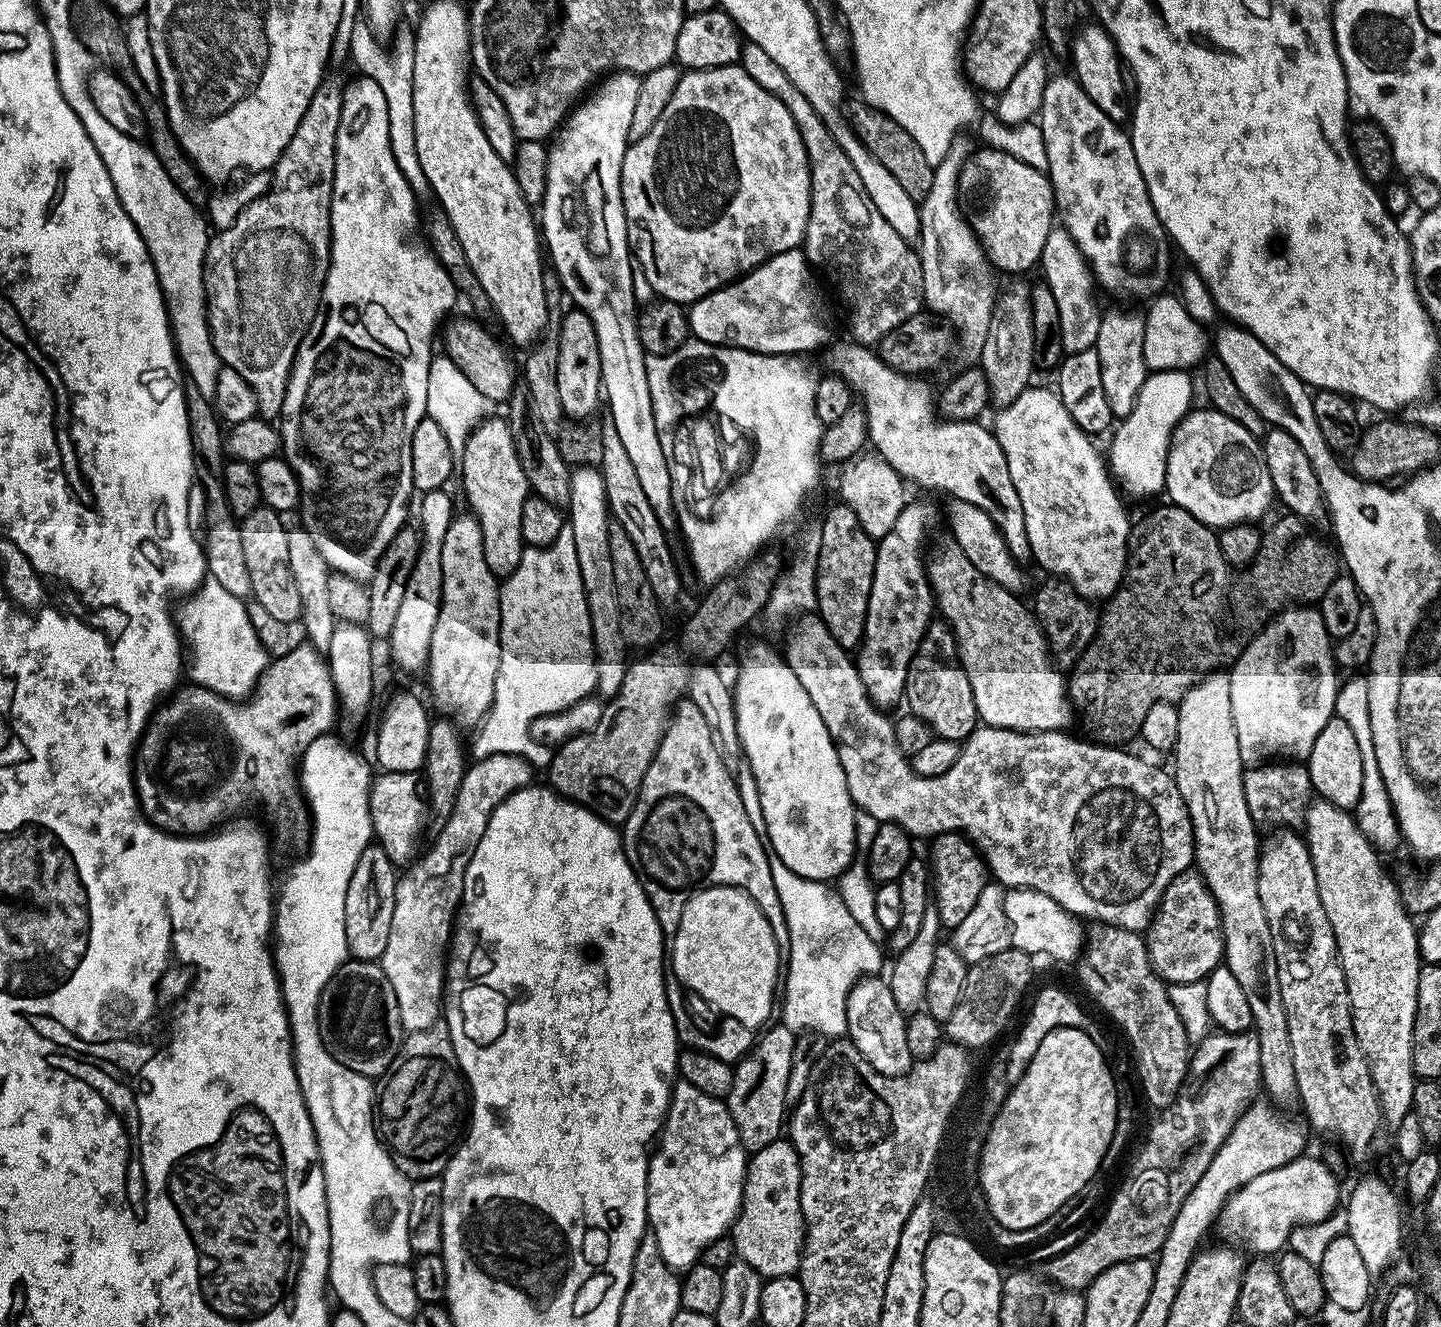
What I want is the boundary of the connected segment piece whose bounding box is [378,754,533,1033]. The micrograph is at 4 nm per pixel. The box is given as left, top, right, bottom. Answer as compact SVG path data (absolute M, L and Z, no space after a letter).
M494 754L490 758L482 758L467 765L462 786L458 786L458 794L454 802L454 810L443 821L440 833L432 844L432 849L421 855L407 869L408 872L396 882L396 901L394 902L393 922L390 925L390 938L387 939L386 950L379 958L380 969L390 982L390 990L394 990L394 998L398 998L398 1018L402 1022L405 1033L421 1032L441 1019L442 1001L446 987L446 957L450 951L450 941L454 931L454 921L460 906L466 866L478 846L482 842L482 834L486 834L486 826L494 814L496 807L512 792L527 788L533 783L533 765L521 756L510 754Z

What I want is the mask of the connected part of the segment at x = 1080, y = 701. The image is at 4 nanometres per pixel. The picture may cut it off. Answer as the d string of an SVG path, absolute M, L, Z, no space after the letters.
M1164 502L1161 508L1146 513L1137 524L1135 521L1128 533L1128 562L1124 566L1124 576L1120 579L1120 584L1115 592L1107 597L1106 603L1103 605L1103 607L1105 606L1104 612L1102 608L1098 616L1094 638L1090 642L1090 646L1086 646L1086 650L1075 664L1071 665L1070 675L1066 680L1072 707L1078 713L1078 720L1084 723L1085 730L1089 732L1087 735L1093 741L1105 746L1124 746L1127 745L1127 740L1136 740L1140 735L1143 718L1149 713L1150 706L1158 702L1176 704L1203 676L1208 676L1217 670L1227 669L1235 664L1237 658L1246 650L1246 646L1276 613L1283 612L1289 606L1312 606L1320 601L1322 594L1326 594L1327 588L1330 587L1330 582L1334 582L1334 578L1341 575L1342 560L1337 549L1329 541L1328 545L1322 537L1315 536L1308 528L1311 527L1299 516L1284 514L1281 520L1276 520L1269 526L1268 532L1266 528L1266 531L1261 535L1260 549L1251 564L1237 570L1226 562L1226 558L1222 558L1219 535L1207 524L1194 518L1194 514L1182 510L1177 504Z

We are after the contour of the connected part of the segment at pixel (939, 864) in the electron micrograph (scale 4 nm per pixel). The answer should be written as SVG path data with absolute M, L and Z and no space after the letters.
M944 832L941 836L933 836L930 844L930 896L941 925L951 930L966 919L970 910L974 910L974 902L978 902L978 894L982 894L986 883L986 865L972 841L959 832Z

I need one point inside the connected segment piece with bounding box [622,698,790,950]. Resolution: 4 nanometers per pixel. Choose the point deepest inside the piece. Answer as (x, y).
(688, 831)

